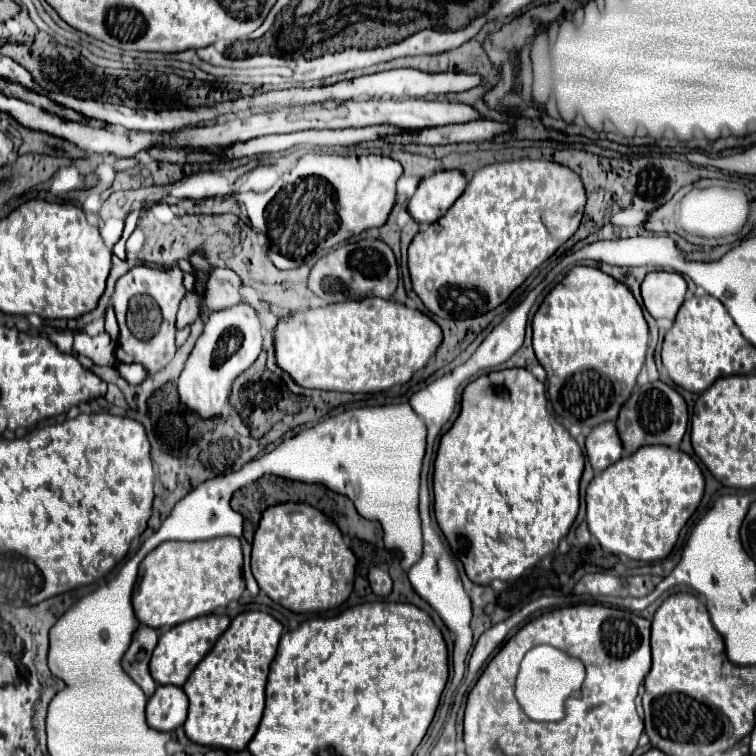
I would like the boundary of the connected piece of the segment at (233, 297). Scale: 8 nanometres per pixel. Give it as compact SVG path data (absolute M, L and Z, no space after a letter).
M214 268L206 284L206 306L210 310L220 310L242 302L238 288L240 288L240 278L232 270Z

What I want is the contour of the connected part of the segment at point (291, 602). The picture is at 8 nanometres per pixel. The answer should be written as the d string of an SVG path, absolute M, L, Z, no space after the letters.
M286 502L286 504L276 504L262 514L262 520L258 524L258 530L252 542L252 574L260 590L264 590L280 606L296 614L326 612L326 610L338 608L340 604L346 602L346 598L352 592L354 570L356 570L356 556L344 544L344 538L338 526L330 518L326 518L320 510L308 504Z

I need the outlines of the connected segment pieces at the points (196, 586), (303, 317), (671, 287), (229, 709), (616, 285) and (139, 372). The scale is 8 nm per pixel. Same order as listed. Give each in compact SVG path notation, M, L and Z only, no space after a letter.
M234 536L206 542L164 542L142 562L142 582L132 598L136 618L150 626L176 626L180 622L212 614L238 600L246 590L242 576L242 544Z
M384 298L338 302L306 312L290 312L290 316L280 318L278 328L280 330L278 330L276 362L300 386L336 392L362 392L362 394L382 392L396 384L406 384L414 372L422 370L428 364L428 360L436 354L444 338L442 328L430 316Z
M650 272L642 282L642 298L646 310L654 318L676 318L686 296L686 280L678 272Z
M242 612L232 620L228 632L220 636L212 652L182 686L190 700L184 730L192 742L226 750L244 750L248 746L264 712L264 686L280 636L282 624L266 612Z
M574 266L566 278L554 286L548 296L544 298L542 306L538 308L538 312L534 314L532 318L532 344L534 344L534 352L536 352L536 358L538 362L544 366L546 374L548 374L548 380L546 380L546 386L548 386L548 396L550 396L550 402L552 402L552 408L554 408L554 414L558 418L562 418L566 424L578 424L578 426L596 426L596 424L602 424L602 422L608 422L608 420L616 420L622 404L628 400L628 396L632 394L634 386L636 386L636 378L642 370L642 364L644 364L644 356L646 356L646 348L648 348L648 324L644 320L644 314L642 314L642 308L638 306L636 298L632 296L632 292L618 280L614 280L612 276L604 274L600 268L594 268L594 266Z
M118 364L118 372L130 384L140 384L148 376L148 372L144 372L144 368L140 368L140 364Z

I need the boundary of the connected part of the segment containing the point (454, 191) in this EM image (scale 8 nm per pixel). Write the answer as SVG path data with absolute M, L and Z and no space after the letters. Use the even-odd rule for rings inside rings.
M460 170L436 172L420 182L416 194L408 202L408 212L418 224L432 224L446 214L446 210L464 192L466 184L468 182Z

